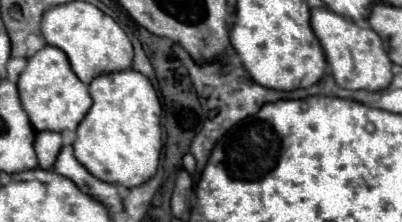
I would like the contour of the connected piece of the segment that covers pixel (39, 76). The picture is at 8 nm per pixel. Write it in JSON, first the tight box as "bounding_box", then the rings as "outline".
{"bounding_box":[18,46,92,130],"outline":[[[44,46],[32,58],[28,58],[26,70],[20,74],[18,92],[22,100],[22,108],[26,110],[34,130],[76,130],[80,120],[86,116],[88,108],[92,106],[92,98],[88,94],[88,86],[78,80],[72,72],[66,54],[56,46]]]}

